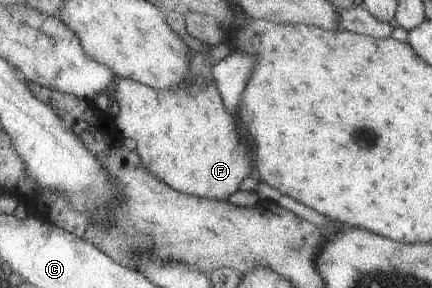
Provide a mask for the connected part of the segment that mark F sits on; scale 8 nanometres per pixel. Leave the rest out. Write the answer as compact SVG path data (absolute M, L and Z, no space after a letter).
M224 44L212 46L210 52L190 51L190 70L192 78L186 84L176 88L156 89L146 84L130 79L118 79L115 87L115 98L120 105L120 114L115 117L115 124L122 137L130 137L137 143L136 149L140 152L144 166L159 176L180 192L195 194L199 197L227 200L240 190L242 182L252 172L252 154L250 146L242 142L236 118L231 116L224 104L223 96L214 78L214 66L220 64L233 52L232 48Z

